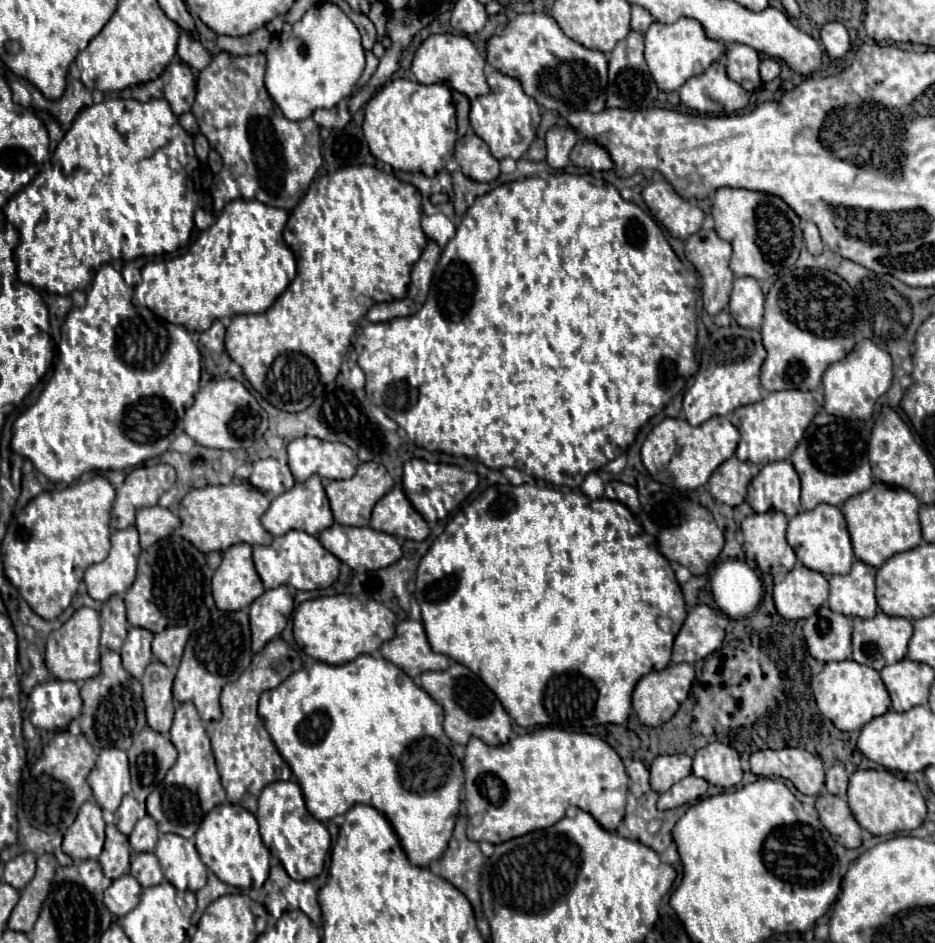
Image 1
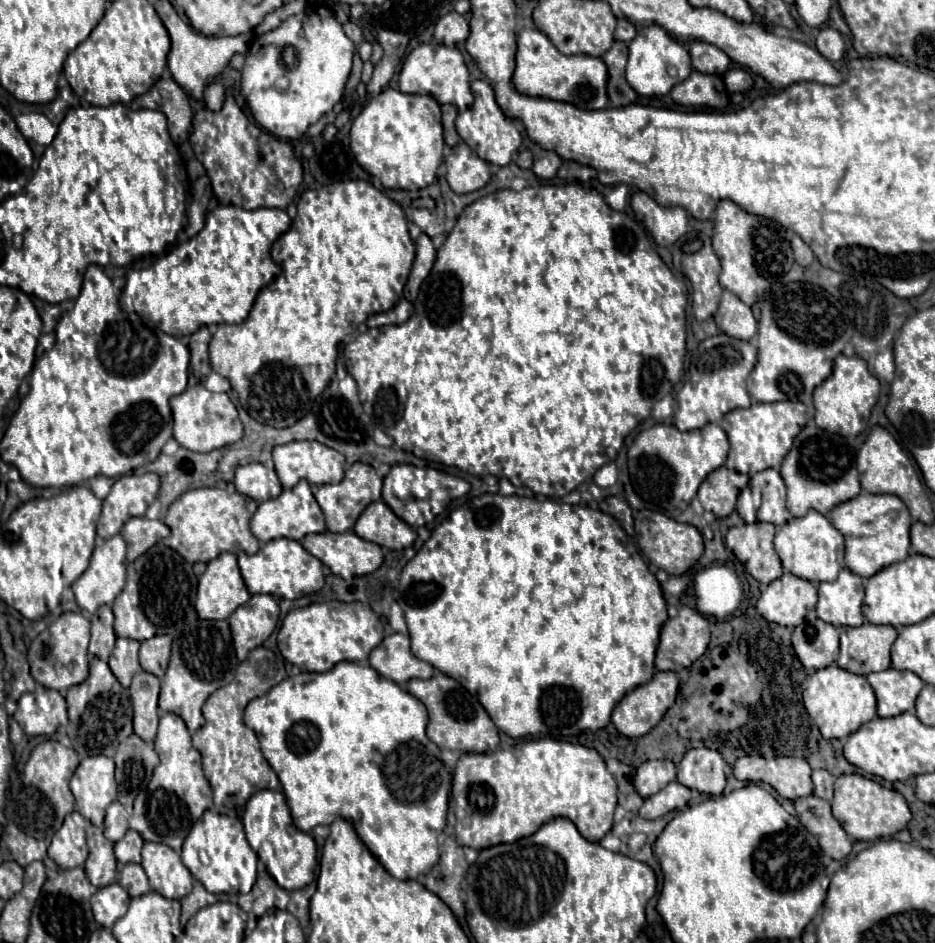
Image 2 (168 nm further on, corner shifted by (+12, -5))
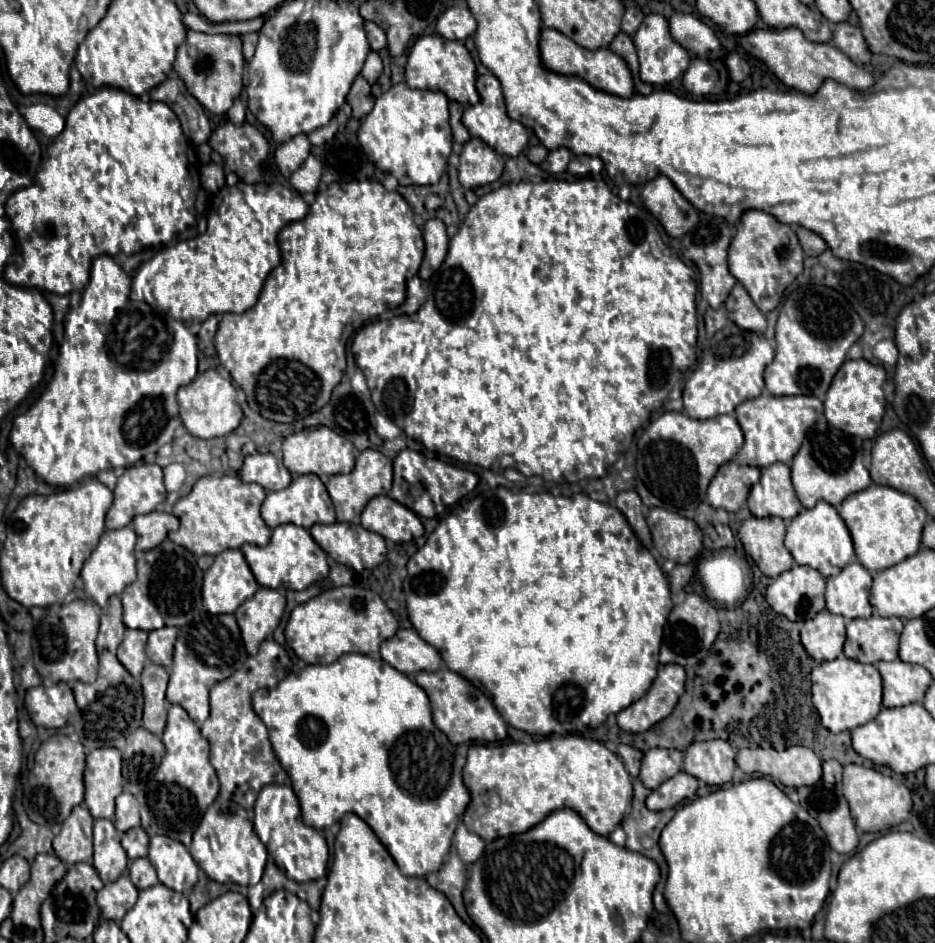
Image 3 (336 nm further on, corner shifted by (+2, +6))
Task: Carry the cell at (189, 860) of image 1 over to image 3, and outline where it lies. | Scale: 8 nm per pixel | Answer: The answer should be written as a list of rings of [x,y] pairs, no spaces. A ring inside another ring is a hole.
[[[152,836],[148,860],[158,872],[158,880],[168,888],[188,894],[198,882],[198,864],[186,846],[168,836]]]

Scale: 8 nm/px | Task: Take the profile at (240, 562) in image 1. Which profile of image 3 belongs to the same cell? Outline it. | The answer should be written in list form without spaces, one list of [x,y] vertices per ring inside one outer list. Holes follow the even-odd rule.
[[[240,550],[220,552],[204,574],[202,608],[208,614],[232,614],[258,588]]]

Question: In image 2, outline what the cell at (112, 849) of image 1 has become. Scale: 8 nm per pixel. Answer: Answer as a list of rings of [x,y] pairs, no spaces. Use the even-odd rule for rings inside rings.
[[[88,825],[88,849],[90,855],[86,859],[86,875],[92,885],[106,887],[116,879],[116,857],[114,857],[114,843],[108,841],[100,827]]]

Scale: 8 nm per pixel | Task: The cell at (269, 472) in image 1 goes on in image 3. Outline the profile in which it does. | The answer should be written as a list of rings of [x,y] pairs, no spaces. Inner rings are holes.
[[[254,454],[244,458],[244,466],[240,470],[240,478],[244,482],[256,482],[266,492],[274,490],[274,484],[280,482],[278,476],[278,460],[272,454]]]

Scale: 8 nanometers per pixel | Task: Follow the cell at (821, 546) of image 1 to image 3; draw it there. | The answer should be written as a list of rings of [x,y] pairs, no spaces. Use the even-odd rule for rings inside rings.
[[[820,500],[814,508],[802,510],[796,518],[792,518],[788,522],[786,548],[790,550],[792,558],[798,564],[810,566],[810,568],[822,572],[826,578],[838,574],[846,564],[850,564],[854,560],[854,546],[852,546],[850,532],[844,524],[844,520],[840,518],[840,514],[836,512],[836,508],[824,500]]]

